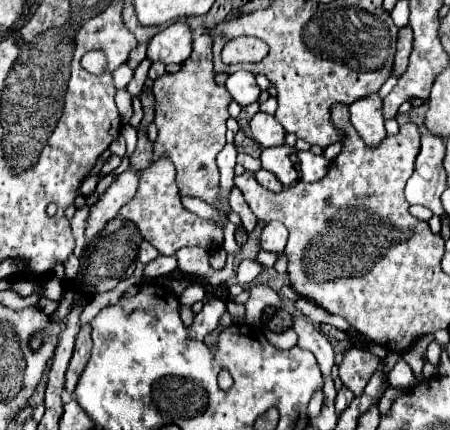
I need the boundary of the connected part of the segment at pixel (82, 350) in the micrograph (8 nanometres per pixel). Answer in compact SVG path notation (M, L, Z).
M82 325L80 333L76 335L76 347L74 347L74 355L70 359L68 371L66 371L66 383L64 389L68 393L72 393L76 389L78 377L84 371L88 359L90 359L90 349L92 349L92 339L90 339L90 325Z

